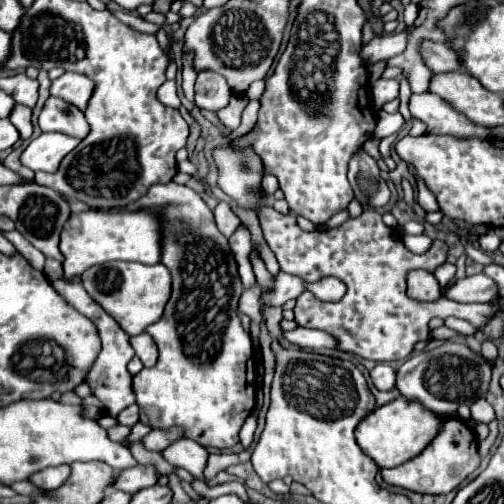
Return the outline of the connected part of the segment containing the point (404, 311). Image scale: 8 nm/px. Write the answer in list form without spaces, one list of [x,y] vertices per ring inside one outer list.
[[[264,205],[258,217],[266,243],[274,251],[282,271],[298,275],[302,281],[318,281],[324,275],[334,275],[346,283],[348,291],[338,303],[322,303],[310,291],[304,291],[294,307],[294,319],[300,327],[322,329],[338,337],[342,351],[370,361],[406,359],[414,343],[424,341],[424,327],[432,317],[446,319],[454,315],[478,327],[484,325],[492,313],[488,305],[478,303],[466,305],[450,299],[422,303],[408,299],[406,273],[410,269],[434,271],[446,261],[448,245],[444,241],[434,241],[428,253],[414,255],[406,249],[400,235],[384,225],[382,215],[374,209],[364,209],[360,217],[348,219],[340,227],[312,233],[302,231],[292,213],[278,213],[270,205]]]

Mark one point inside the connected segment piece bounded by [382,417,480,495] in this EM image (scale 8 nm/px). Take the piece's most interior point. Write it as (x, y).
(450, 457)

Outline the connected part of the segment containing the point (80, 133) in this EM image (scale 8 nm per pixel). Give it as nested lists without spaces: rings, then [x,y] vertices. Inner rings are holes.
[[[50,97],[38,117],[38,125],[42,131],[58,131],[70,137],[84,139],[90,131],[84,113],[74,105],[62,101],[60,97]]]

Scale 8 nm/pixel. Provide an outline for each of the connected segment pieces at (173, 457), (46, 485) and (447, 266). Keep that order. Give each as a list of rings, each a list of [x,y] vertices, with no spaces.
[[[180,439],[180,441],[172,443],[170,447],[166,447],[162,451],[162,457],[168,463],[182,467],[182,469],[190,471],[194,477],[206,482],[204,467],[206,467],[206,461],[208,461],[208,451],[202,445],[198,445],[196,441]]]
[[[58,465],[58,467],[46,467],[38,471],[34,477],[30,477],[30,483],[34,483],[40,489],[56,489],[60,487],[70,475],[70,466]]]
[[[444,263],[444,265],[434,273],[434,277],[436,277],[436,279],[440,281],[440,285],[442,285],[442,291],[444,291],[446,285],[452,281],[454,273],[456,273],[456,267],[454,267],[452,263]]]

